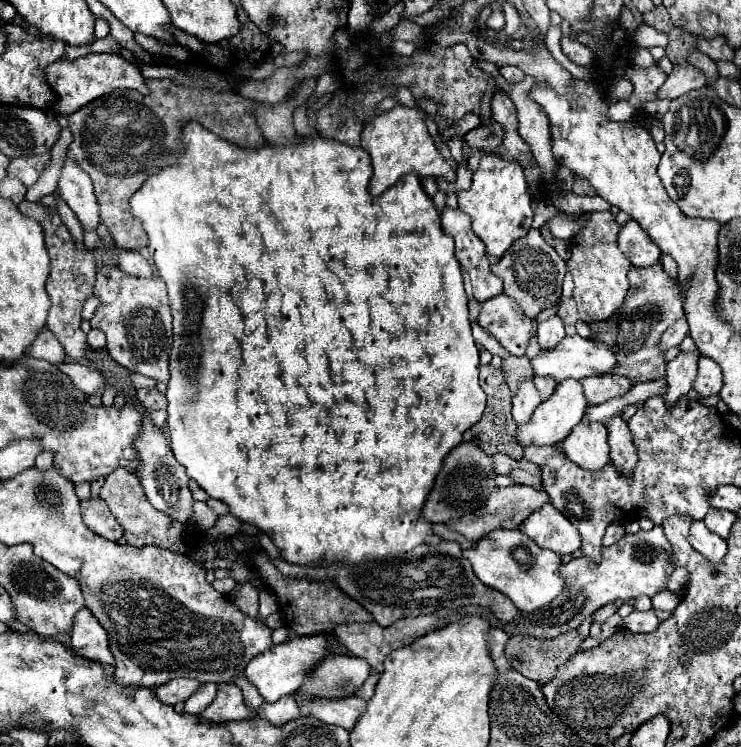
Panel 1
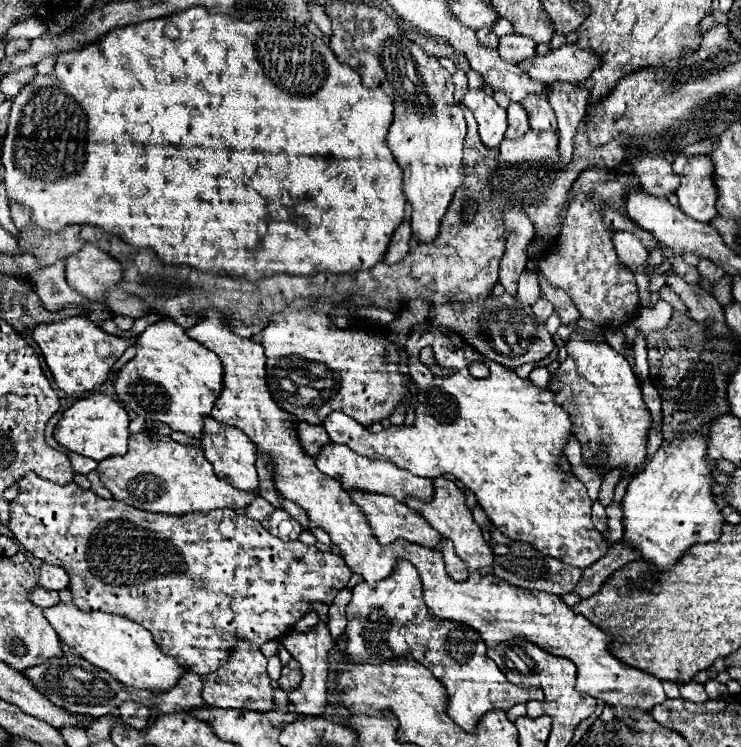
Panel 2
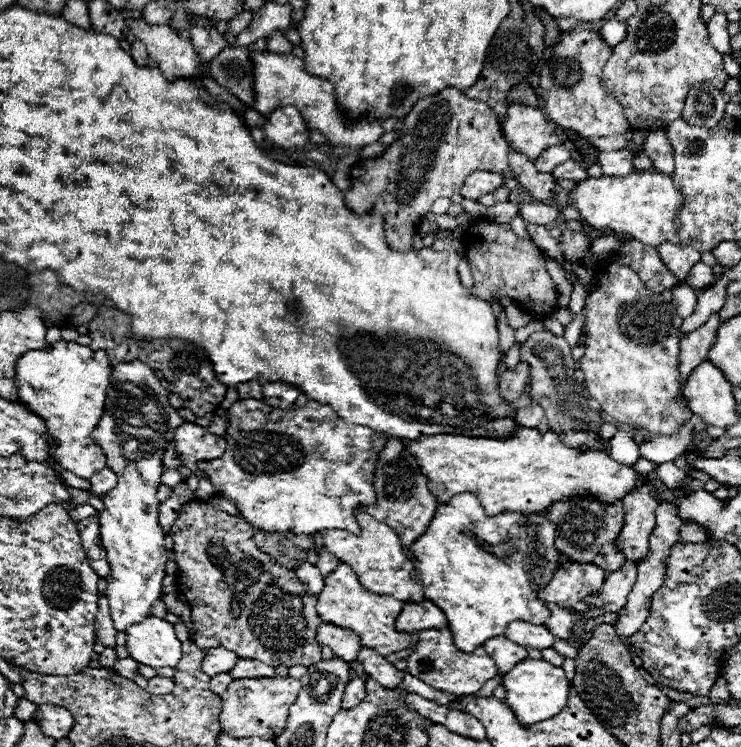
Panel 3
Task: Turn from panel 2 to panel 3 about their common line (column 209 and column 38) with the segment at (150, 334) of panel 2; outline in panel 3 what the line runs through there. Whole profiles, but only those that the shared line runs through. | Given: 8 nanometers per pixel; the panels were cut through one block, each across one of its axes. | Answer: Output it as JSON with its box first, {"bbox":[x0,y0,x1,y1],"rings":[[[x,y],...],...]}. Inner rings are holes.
{"bbox":[14,342,112,478],"rings":[[[54,342],[48,350],[30,350],[22,354],[20,362],[16,362],[16,376],[14,384],[18,388],[18,398],[36,412],[46,422],[46,432],[54,440],[58,440],[58,446],[52,448],[54,458],[70,472],[74,472],[80,478],[88,478],[94,472],[100,472],[106,468],[106,456],[100,450],[100,446],[94,444],[92,430],[96,428],[102,412],[104,412],[104,398],[108,390],[108,378],[110,378],[112,364],[108,360],[108,354],[104,350],[90,350],[88,346],[76,344],[76,342]]]}

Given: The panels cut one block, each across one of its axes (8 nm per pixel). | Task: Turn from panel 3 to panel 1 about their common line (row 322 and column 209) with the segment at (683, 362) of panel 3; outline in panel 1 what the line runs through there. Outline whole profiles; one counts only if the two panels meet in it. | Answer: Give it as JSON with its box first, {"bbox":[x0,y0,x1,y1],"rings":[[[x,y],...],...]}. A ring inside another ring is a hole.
{"bbox":[200,682,254,722],"rings":[[[234,682],[228,684],[218,684],[218,694],[216,700],[200,714],[200,718],[210,720],[210,722],[230,722],[230,720],[248,720],[254,714],[242,700],[242,692]]]}

